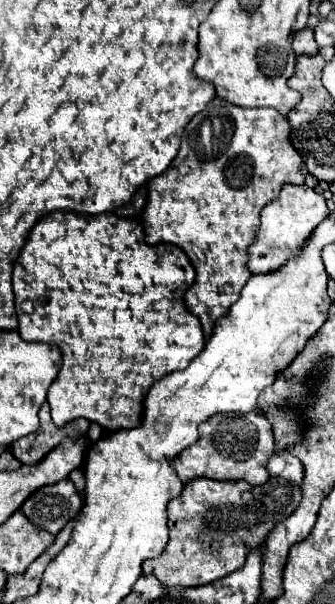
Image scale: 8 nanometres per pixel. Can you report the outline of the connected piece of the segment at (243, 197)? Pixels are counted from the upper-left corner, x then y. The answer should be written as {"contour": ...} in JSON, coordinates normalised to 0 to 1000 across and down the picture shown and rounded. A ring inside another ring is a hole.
{"contour":[[[639,161],[609,184],[597,184],[591,190],[573,194],[573,200],[555,207],[555,217],[543,224],[543,240],[537,240],[537,250],[531,257],[519,260],[513,273],[484,286],[484,290],[466,290],[460,296],[442,300],[436,313],[442,313],[442,326],[436,326],[436,339],[418,353],[418,366],[424,366],[424,376],[430,376],[430,389],[436,389],[436,402],[448,406],[466,406],[466,402],[513,402],[513,406],[531,406],[573,432],[579,445],[585,445],[585,462],[579,469],[567,472],[567,478],[555,482],[549,488],[549,502],[555,508],[597,525],[597,535],[603,535],[603,545],[609,545],[609,555],[621,558],[633,551],[633,541],[639,535],[651,531],[651,525],[675,522],[681,508],[710,495],[722,475],[734,472],[740,459],[746,459],[746,449],[734,442],[734,432],[740,432],[740,406],[758,402],[758,392],[764,392],[764,379],[770,379],[770,369],[776,369],[776,346],[818,333],[830,323],[836,323],[836,313],[848,303],[907,303],[907,293],[913,293],[913,273],[901,267],[901,257],[878,247],[878,240],[866,237],[866,204],[848,190],[836,190],[830,184],[818,180],[734,180],[734,177],[699,177],[693,171],[675,171],[675,164],[651,164]]]}

